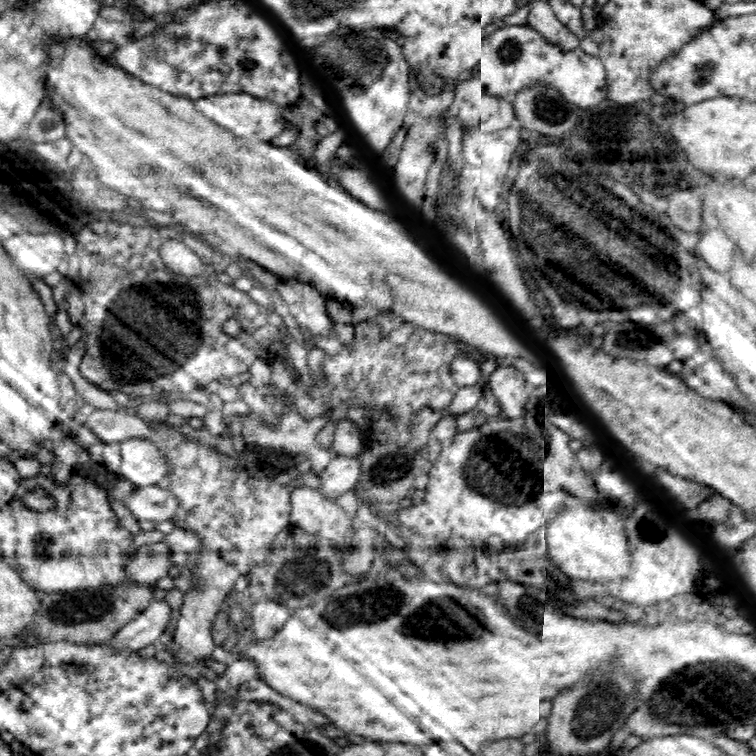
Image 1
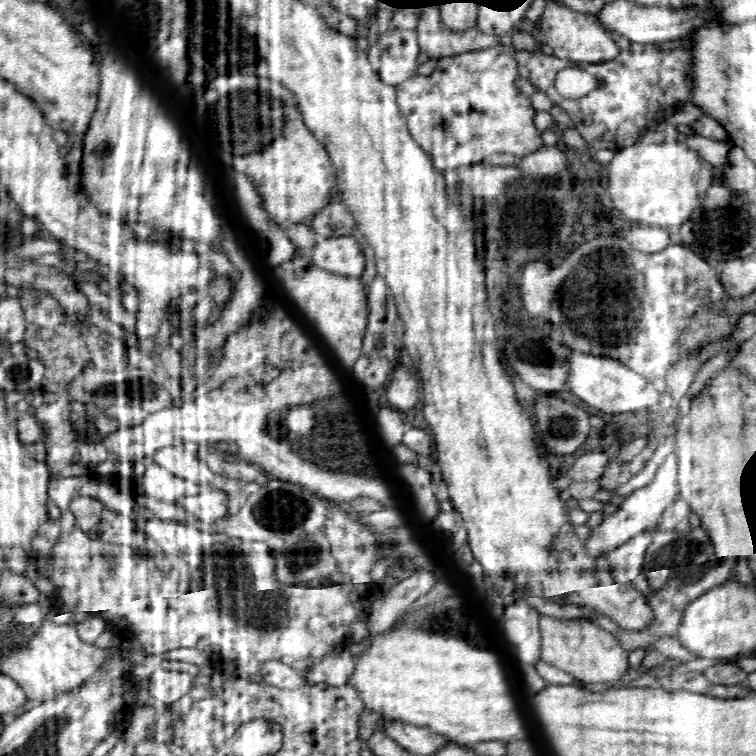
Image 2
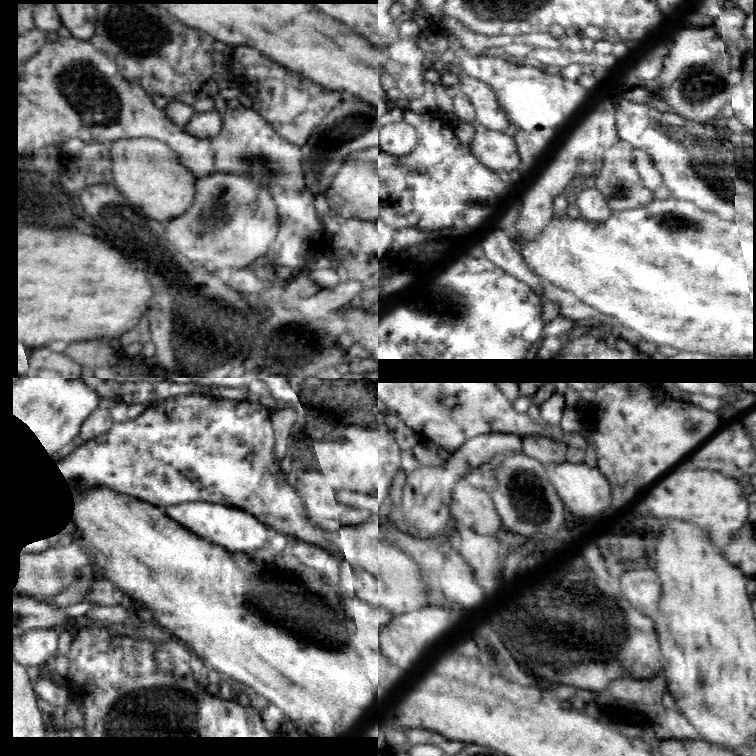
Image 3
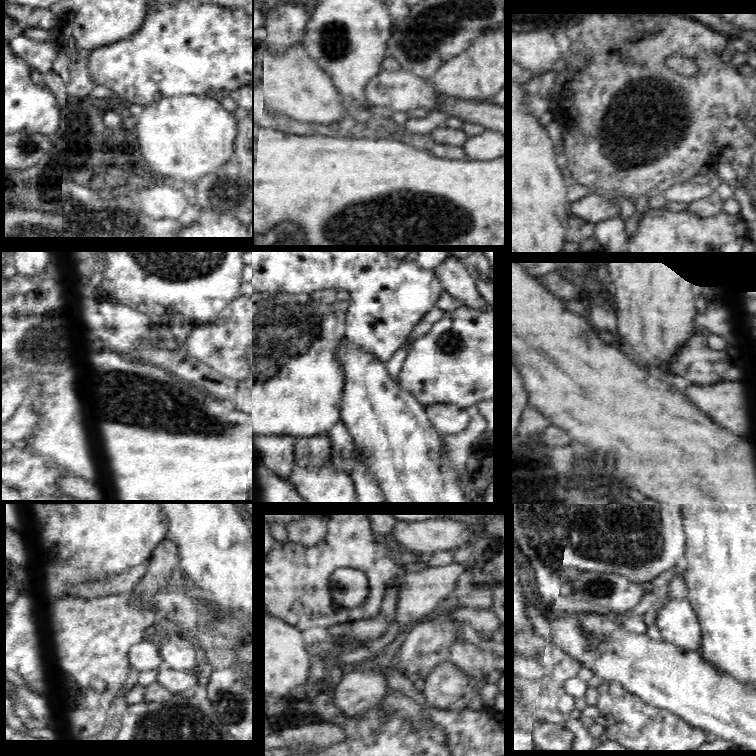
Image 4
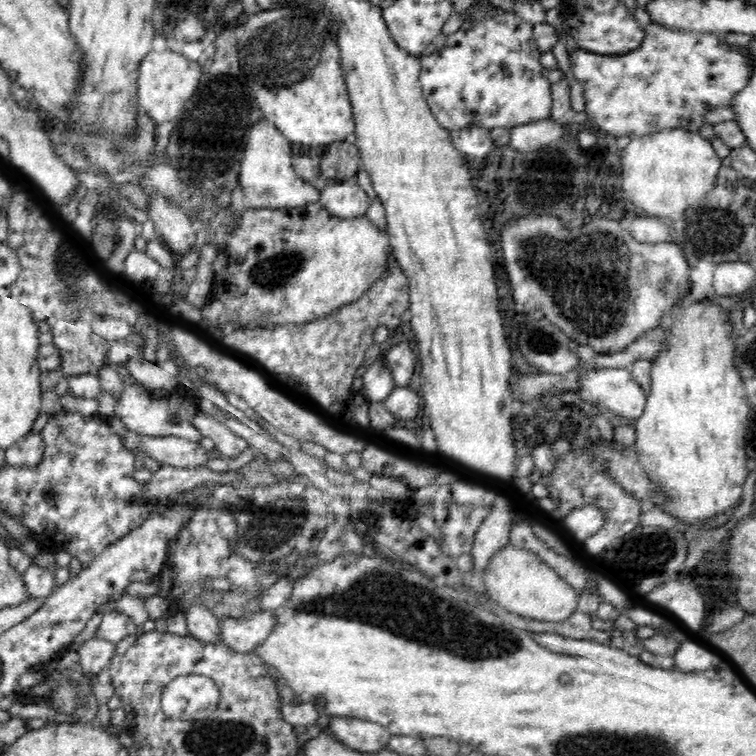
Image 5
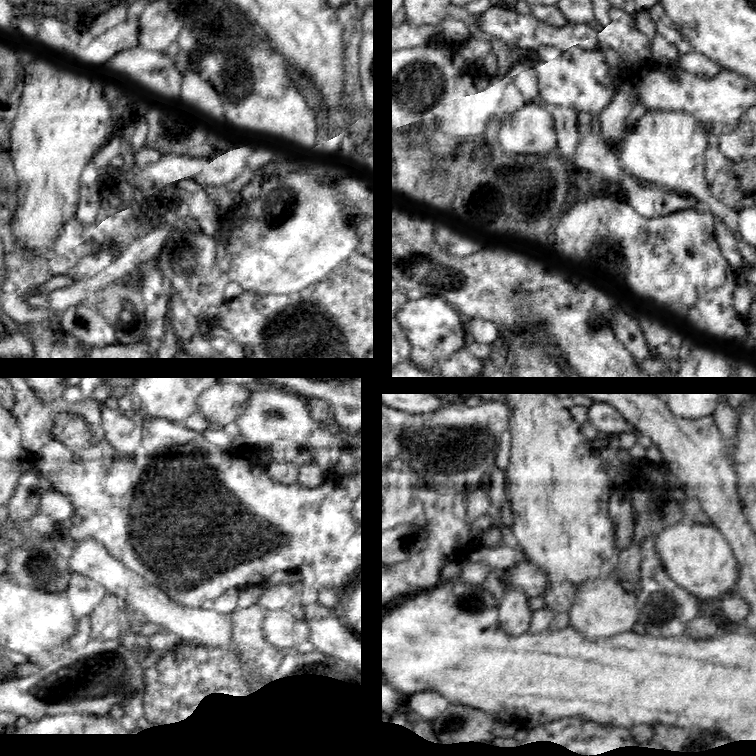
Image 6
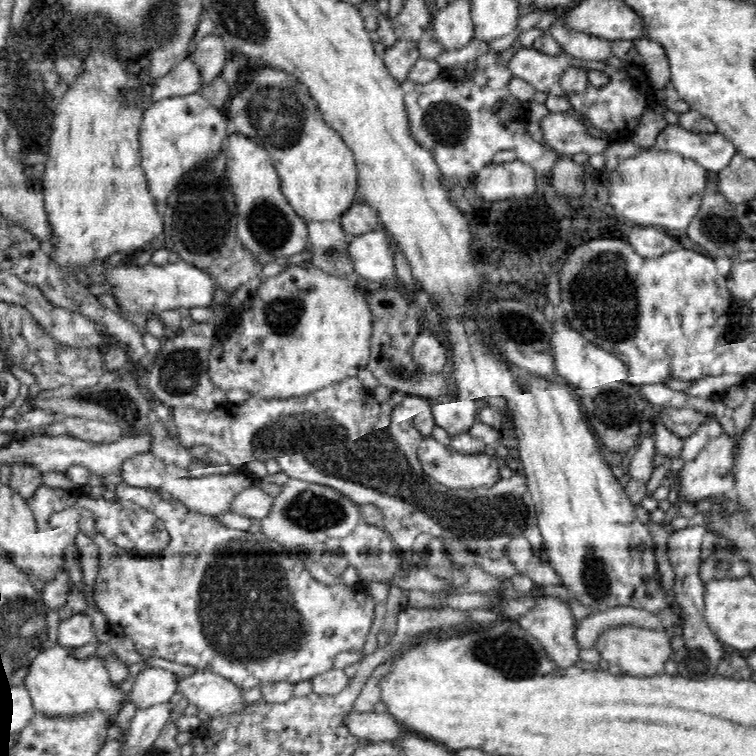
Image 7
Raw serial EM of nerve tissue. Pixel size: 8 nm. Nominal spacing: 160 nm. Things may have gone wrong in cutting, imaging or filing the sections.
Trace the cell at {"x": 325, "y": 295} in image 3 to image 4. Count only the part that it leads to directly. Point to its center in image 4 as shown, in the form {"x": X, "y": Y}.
{"x": 491, "y": 145}

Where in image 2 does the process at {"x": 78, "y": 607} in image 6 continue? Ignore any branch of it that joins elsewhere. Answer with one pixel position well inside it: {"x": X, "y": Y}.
{"x": 168, "y": 687}

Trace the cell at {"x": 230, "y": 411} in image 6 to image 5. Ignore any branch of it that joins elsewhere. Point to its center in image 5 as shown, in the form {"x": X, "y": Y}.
{"x": 170, "y": 451}

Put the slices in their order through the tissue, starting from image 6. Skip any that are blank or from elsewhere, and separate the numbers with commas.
6, 7, 2, 5, 4, 1, 3

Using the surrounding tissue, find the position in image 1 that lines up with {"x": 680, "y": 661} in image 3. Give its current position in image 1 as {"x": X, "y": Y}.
{"x": 719, "y": 284}

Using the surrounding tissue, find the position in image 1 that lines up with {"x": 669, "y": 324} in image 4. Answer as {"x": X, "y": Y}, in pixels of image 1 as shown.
{"x": 178, "y": 33}

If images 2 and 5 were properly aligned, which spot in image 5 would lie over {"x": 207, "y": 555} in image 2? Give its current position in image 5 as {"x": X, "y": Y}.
{"x": 194, "y": 506}

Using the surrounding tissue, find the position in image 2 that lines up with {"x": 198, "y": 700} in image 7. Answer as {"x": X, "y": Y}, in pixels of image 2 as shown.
{"x": 204, "y": 696}

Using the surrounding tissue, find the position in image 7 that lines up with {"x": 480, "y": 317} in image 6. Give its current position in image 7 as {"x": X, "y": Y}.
{"x": 496, "y": 407}

